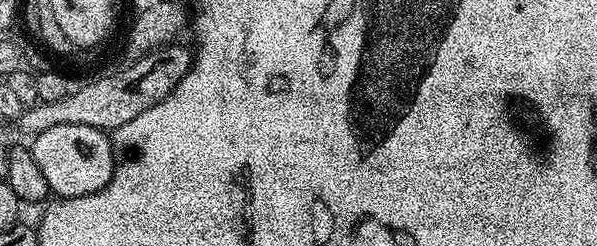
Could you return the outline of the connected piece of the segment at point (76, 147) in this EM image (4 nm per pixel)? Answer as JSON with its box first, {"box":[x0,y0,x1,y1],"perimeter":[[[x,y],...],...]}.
{"box":[30,124,118,199],"perimeter":[[[58,124],[58,128],[46,128],[46,132],[31,139],[30,149],[57,199],[90,196],[106,188],[118,161],[111,137],[105,131],[86,124]]]}

